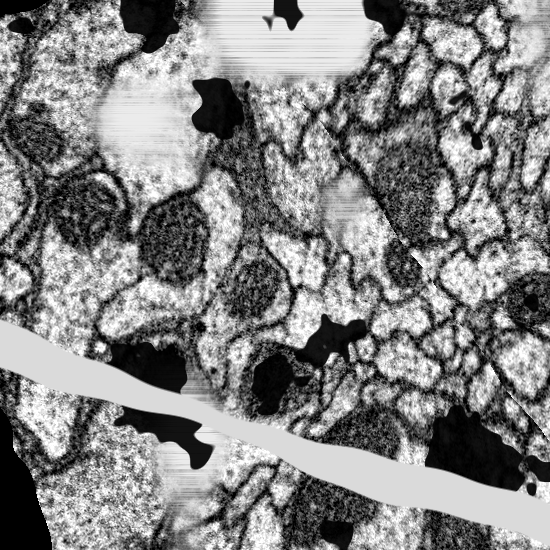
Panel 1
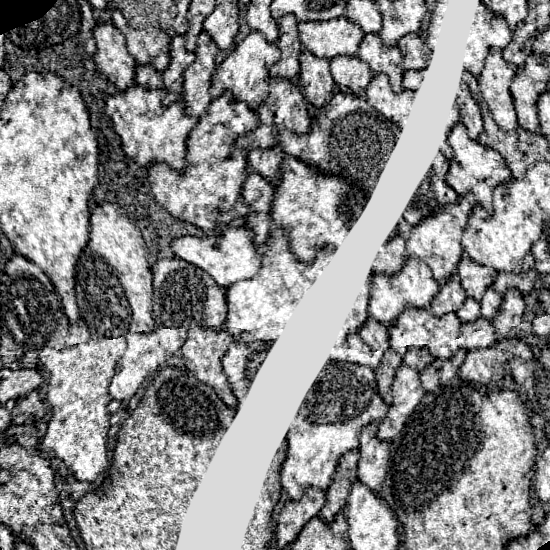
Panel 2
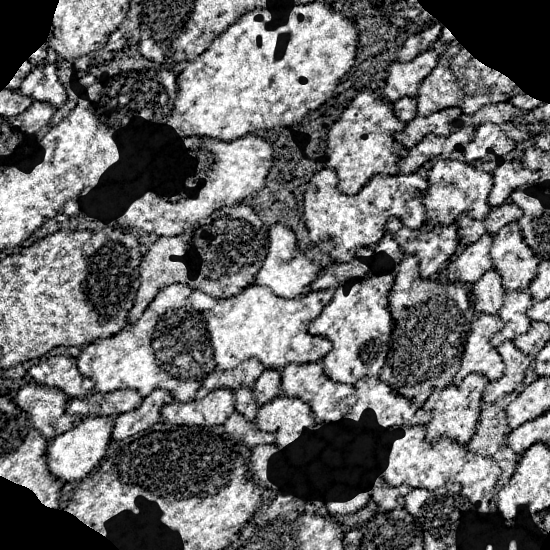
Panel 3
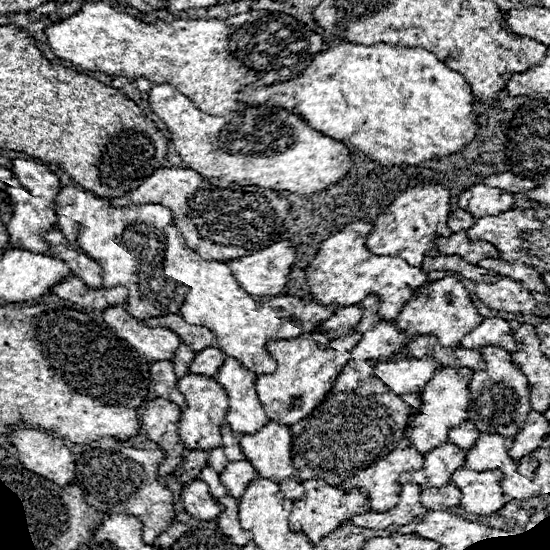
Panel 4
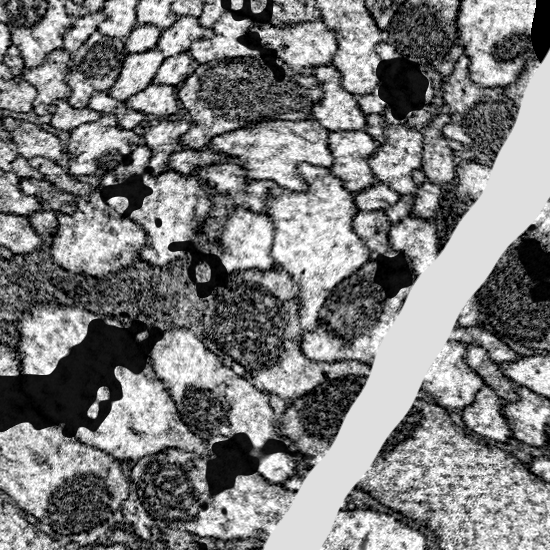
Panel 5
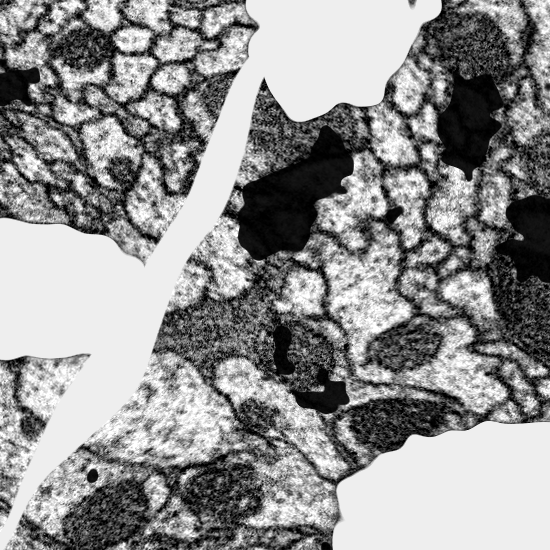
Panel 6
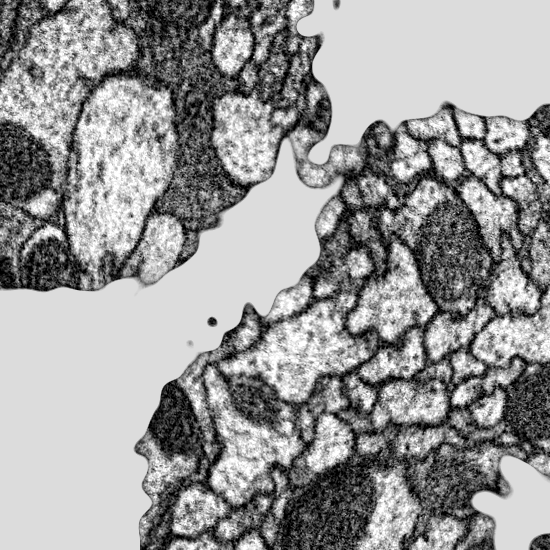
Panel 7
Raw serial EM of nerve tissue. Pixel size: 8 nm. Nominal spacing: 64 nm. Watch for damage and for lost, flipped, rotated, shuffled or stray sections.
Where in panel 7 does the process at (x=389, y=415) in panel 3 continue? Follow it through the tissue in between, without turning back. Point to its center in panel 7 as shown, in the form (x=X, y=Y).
(x=444, y=334)

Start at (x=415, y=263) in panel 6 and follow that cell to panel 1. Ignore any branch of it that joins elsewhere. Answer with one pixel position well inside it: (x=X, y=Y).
(x=365, y=346)

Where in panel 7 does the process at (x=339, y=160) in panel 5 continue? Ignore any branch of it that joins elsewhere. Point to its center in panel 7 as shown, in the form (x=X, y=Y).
(x=405, y=360)

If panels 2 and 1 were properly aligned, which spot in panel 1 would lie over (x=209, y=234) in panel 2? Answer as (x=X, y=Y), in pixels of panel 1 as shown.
(x=298, y=241)

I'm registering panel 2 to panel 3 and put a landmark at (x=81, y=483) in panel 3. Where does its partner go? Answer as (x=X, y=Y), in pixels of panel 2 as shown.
(x=406, y=548)

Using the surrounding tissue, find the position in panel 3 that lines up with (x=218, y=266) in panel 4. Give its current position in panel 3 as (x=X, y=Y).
(x=246, y=297)

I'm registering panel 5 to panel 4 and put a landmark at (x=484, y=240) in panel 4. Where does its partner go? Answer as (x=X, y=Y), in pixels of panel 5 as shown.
(x=23, y=194)

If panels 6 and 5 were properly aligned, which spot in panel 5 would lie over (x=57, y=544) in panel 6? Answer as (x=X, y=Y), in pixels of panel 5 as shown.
(x=41, y=525)

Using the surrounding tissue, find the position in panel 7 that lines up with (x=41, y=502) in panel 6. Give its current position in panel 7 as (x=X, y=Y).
(x=22, y=91)

